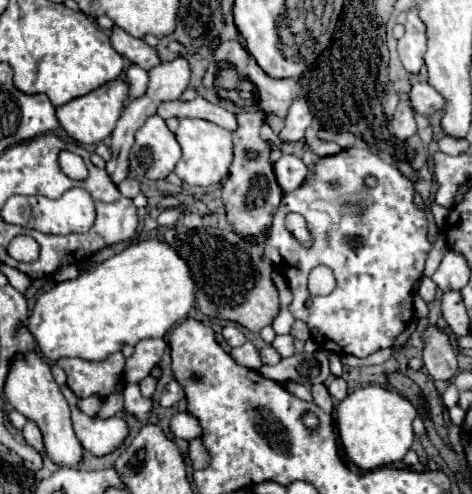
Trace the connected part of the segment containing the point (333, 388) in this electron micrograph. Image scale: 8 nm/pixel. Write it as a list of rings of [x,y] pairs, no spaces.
[[[334,378],[332,384],[328,386],[328,392],[330,392],[332,398],[342,400],[342,398],[346,398],[346,394],[348,394],[346,388],[348,388],[348,386],[346,386],[346,380],[344,380],[344,378]]]

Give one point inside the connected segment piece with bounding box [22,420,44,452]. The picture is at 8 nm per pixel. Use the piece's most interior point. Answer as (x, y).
(30, 433)

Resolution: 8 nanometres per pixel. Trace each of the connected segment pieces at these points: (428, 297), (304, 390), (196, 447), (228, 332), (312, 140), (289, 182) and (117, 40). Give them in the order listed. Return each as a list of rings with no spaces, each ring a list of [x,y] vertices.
[[[426,276],[420,280],[418,288],[416,288],[418,296],[424,300],[424,302],[432,302],[434,300],[434,294],[436,294],[436,286],[432,284],[432,280],[428,280]]]
[[[288,381],[286,388],[290,393],[302,400],[308,400],[308,402],[312,400],[312,396],[310,396],[310,390],[303,384]]]
[[[194,438],[194,440],[188,442],[188,456],[192,460],[194,470],[200,470],[200,468],[204,468],[208,464],[208,452],[206,452],[200,438]]]
[[[235,324],[224,326],[224,328],[222,328],[222,336],[224,336],[224,340],[226,340],[232,348],[238,348],[238,346],[242,346],[242,344],[246,342],[246,336],[240,332]]]
[[[308,128],[306,134],[304,134],[304,140],[306,140],[306,146],[308,146],[314,154],[318,154],[318,156],[330,156],[330,154],[336,154],[336,152],[342,150],[336,142],[318,138],[316,128]]]
[[[284,154],[274,162],[274,176],[282,192],[294,192],[306,176],[306,164],[294,154]]]
[[[114,26],[112,32],[110,32],[110,42],[114,46],[114,50],[128,58],[132,64],[138,64],[140,68],[144,70],[150,70],[154,66],[160,64],[160,58],[158,58],[158,52],[154,48],[150,48],[144,40],[140,38],[134,38],[130,36],[126,30]]]

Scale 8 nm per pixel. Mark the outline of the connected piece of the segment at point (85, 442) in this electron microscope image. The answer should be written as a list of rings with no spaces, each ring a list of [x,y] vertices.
[[[60,386],[60,390],[72,408],[72,424],[76,438],[88,452],[92,452],[94,456],[106,456],[124,444],[130,434],[124,416],[112,416],[108,420],[86,416],[76,408],[76,394],[68,386]]]

